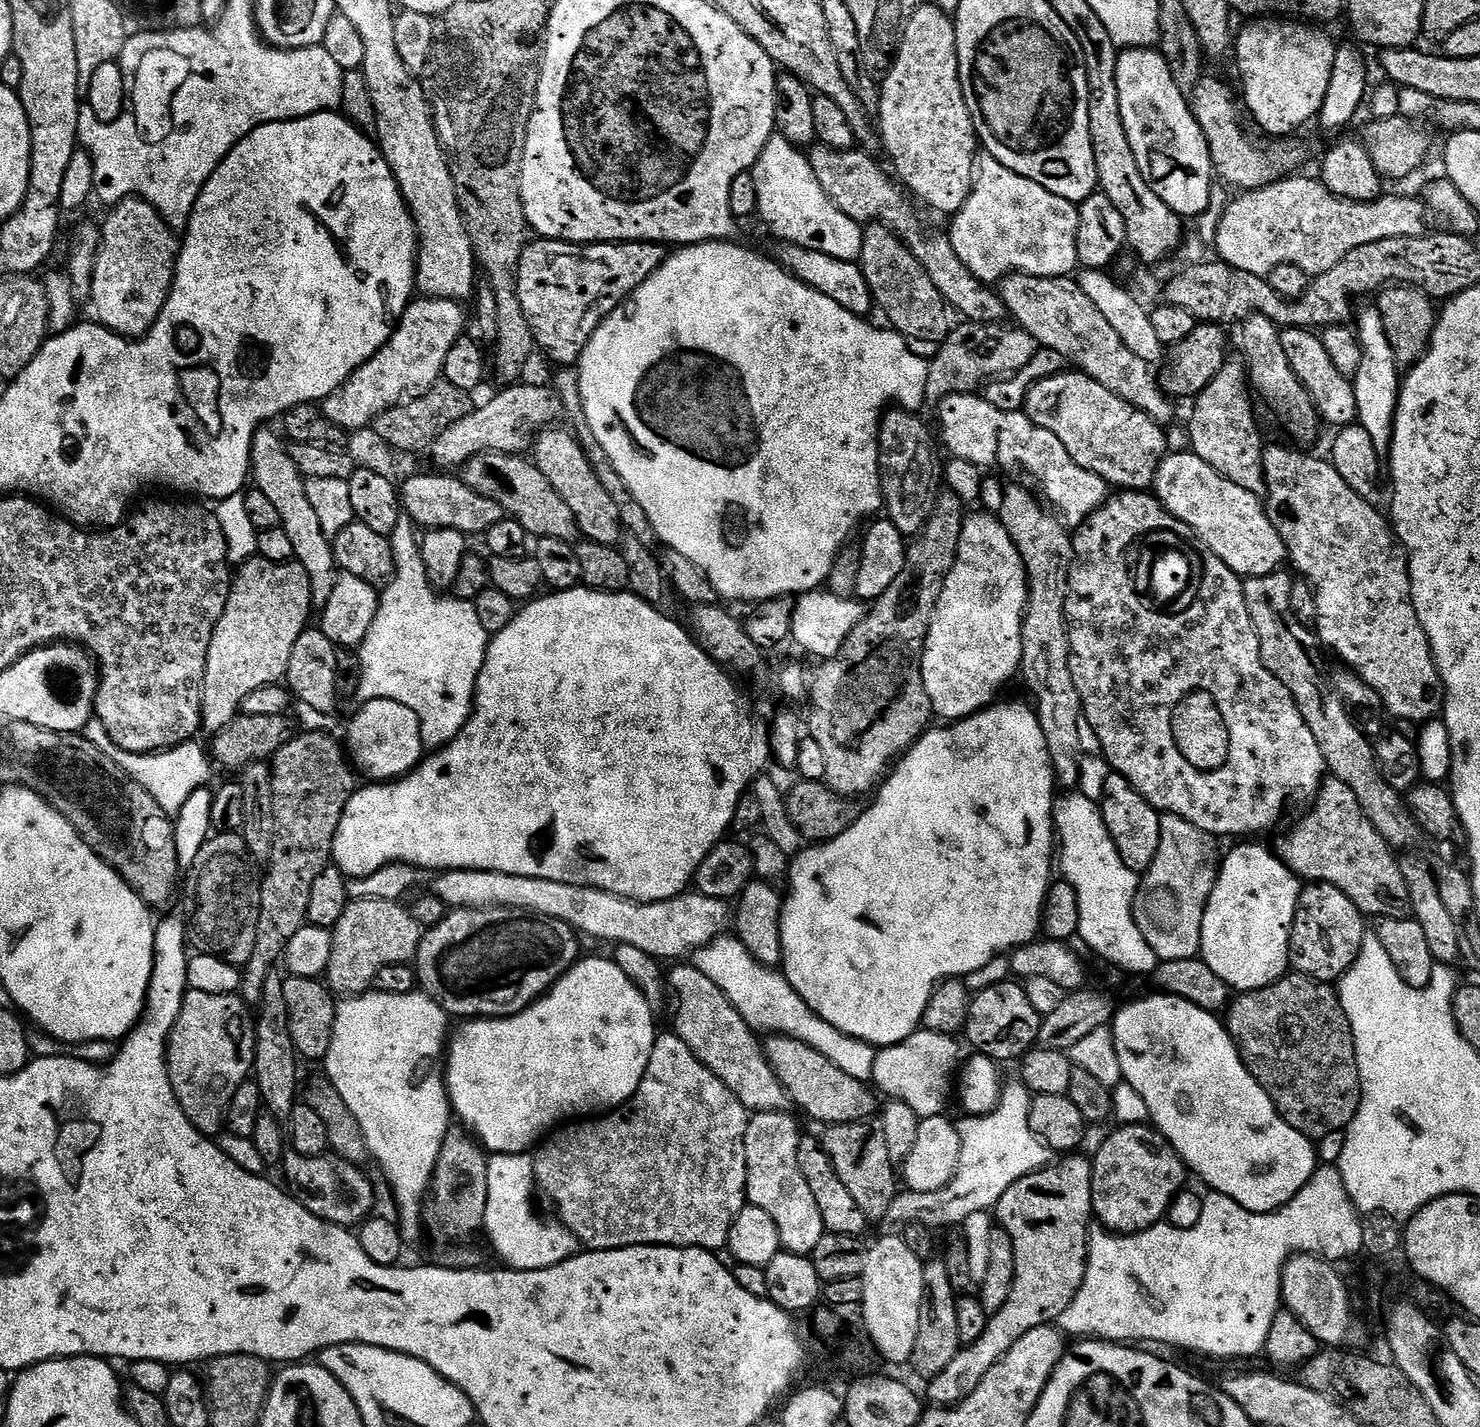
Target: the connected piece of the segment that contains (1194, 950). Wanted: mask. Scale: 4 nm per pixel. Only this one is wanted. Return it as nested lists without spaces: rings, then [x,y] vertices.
[[[1161,815],[1158,854],[1154,854],[1154,862],[1140,876],[1140,889],[1132,902],[1138,930],[1142,930],[1142,938],[1150,942],[1157,961],[1200,956],[1202,918],[1222,860],[1222,851],[1216,844],[1219,844],[1217,837],[1198,830],[1198,826],[1186,822],[1186,818]]]

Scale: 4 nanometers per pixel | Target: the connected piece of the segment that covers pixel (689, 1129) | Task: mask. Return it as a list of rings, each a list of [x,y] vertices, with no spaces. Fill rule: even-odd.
[[[674,1034],[657,1035],[654,1050],[650,1050],[650,1062],[646,1066],[646,1074],[638,1086],[638,1090],[628,1099],[627,1104],[617,1108],[614,1112],[601,1115],[599,1118],[584,1118],[579,1122],[568,1122],[559,1130],[553,1131],[539,1145],[535,1153],[535,1183],[539,1191],[545,1192],[556,1203],[559,1223],[563,1224],[576,1236],[585,1249],[593,1252],[614,1250],[615,1248],[629,1248],[643,1244],[665,1244],[671,1248],[707,1248],[720,1250],[727,1245],[728,1231],[738,1218],[738,1214],[746,1206],[748,1199],[748,1171],[746,1170],[746,1126],[750,1119],[748,1109],[734,1098],[732,1091],[719,1080],[714,1073],[702,1066],[698,1058]]]

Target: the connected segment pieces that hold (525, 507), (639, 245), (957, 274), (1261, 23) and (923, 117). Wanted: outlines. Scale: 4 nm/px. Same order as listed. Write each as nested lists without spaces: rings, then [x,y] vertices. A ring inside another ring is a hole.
[[[483,452],[467,460],[459,469],[458,476],[466,486],[470,486],[470,490],[498,502],[505,514],[517,520],[527,530],[529,537],[558,538],[567,544],[581,539],[580,527],[578,522],[574,522],[570,506],[562,502],[554,486],[546,482],[542,470],[538,470],[531,459],[523,455],[507,456],[501,452]]]
[[[543,238],[533,239],[524,245],[524,253],[518,266],[518,302],[522,302],[522,310],[530,322],[532,337],[536,339],[537,349],[542,353],[545,352],[550,359],[556,363],[556,366],[572,366],[579,361],[580,356],[586,350],[592,335],[598,330],[598,326],[621,302],[632,295],[634,289],[642,286],[654,270],[663,266],[666,259],[666,248],[663,244],[656,244],[653,240],[625,240],[623,242],[613,242],[611,244],[568,244],[565,240],[546,240]]]
[[[819,142],[813,143],[806,155],[814,170],[814,178],[818,178],[832,204],[861,226],[881,224],[883,228],[889,228],[912,251],[914,258],[918,258],[930,282],[938,286],[938,294],[942,294],[945,305],[953,313],[961,312],[965,321],[974,324],[999,324],[1005,319],[1004,299],[999,291],[970,274],[970,270],[954,254],[951,239],[945,233],[943,236],[938,229],[931,228],[920,217],[921,209],[914,203],[913,197],[891,175],[888,177],[884,173],[883,166],[872,157],[875,155],[851,148],[834,150]]]
[[[1256,18],[1245,24],[1248,25],[1241,32],[1239,29],[1234,40],[1236,68],[1244,83],[1243,107],[1247,115],[1249,112],[1256,119],[1256,124],[1262,131],[1269,132],[1269,137],[1291,137],[1299,133],[1296,131],[1303,124],[1308,124],[1311,120],[1313,123],[1319,117],[1322,102],[1326,102],[1326,90],[1330,87],[1330,70],[1334,70],[1337,41],[1331,40],[1324,33],[1327,31],[1296,18]]]
[[[934,2],[921,3],[919,8],[914,9],[907,17],[900,36],[900,48],[886,75],[888,77],[885,78],[884,84],[882,80],[880,88],[878,113],[878,135],[883,151],[888,151],[888,156],[896,167],[895,175],[899,183],[921,205],[929,204],[936,212],[955,214],[972,192],[978,163],[978,141],[970,110],[966,106],[966,98],[962,94],[953,17],[942,11]]]

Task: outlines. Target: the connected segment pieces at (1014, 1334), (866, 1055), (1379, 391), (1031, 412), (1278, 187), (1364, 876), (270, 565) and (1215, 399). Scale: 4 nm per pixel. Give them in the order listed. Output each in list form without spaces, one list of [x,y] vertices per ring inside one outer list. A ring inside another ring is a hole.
[[[1068,1154],[1063,1157],[1061,1164],[1053,1163],[1047,1168],[1039,1168],[1036,1172],[1032,1172],[1026,1178],[1022,1178],[1018,1182],[1014,1182],[1014,1186],[1010,1186],[1010,1190],[1006,1190],[1006,1194],[1002,1194],[1002,1198],[997,1202],[994,1215],[997,1216],[999,1227],[1006,1230],[1006,1234],[1010,1234],[1010,1242],[1014,1244],[1014,1286],[1010,1290],[1010,1298],[1006,1298],[1006,1306],[1002,1306],[1002,1310],[991,1313],[988,1318],[986,1330],[982,1333],[982,1338],[978,1338],[978,1342],[961,1347],[960,1352],[954,1358],[954,1362],[950,1362],[950,1366],[946,1366],[946,1370],[942,1370],[942,1374],[931,1377],[927,1381],[928,1384],[928,1400],[929,1405],[937,1408],[953,1408],[955,1404],[961,1404],[970,1394],[974,1394],[974,1390],[978,1390],[978,1382],[982,1382],[982,1378],[986,1374],[990,1374],[990,1366],[994,1366],[1006,1354],[1006,1350],[1010,1350],[1010,1346],[1014,1346],[1014,1342],[1018,1342],[1018,1338],[1022,1338],[1022,1334],[1030,1334],[1030,1330],[1038,1330],[1055,1325],[1059,1321],[1062,1310],[1066,1310],[1066,1306],[1070,1306],[1070,1302],[1074,1302],[1074,1298],[1078,1294],[1078,1290],[1084,1281],[1086,1274],[1086,1266],[1088,1265],[1088,1233],[1090,1225],[1093,1223],[1094,1213],[1092,1210],[1092,1161],[1086,1155]]]
[[[725,934],[706,947],[699,948],[694,954],[694,966],[699,972],[706,974],[706,978],[710,978],[710,982],[714,982],[714,986],[718,986],[722,994],[726,994],[726,998],[730,998],[732,1005],[740,1011],[753,1032],[794,1038],[818,1050],[818,1054],[830,1058],[830,1062],[834,1062],[838,1070],[850,1074],[850,1078],[862,1081],[869,1079],[877,1049],[850,1034],[842,1034],[842,1030],[830,1026],[830,1022],[814,1014],[814,1010],[806,1006],[798,990],[790,986],[783,971],[759,964],[735,935]]]
[[[1368,306],[1361,312],[1359,309],[1354,327],[1356,336],[1364,348],[1362,366],[1358,366],[1354,377],[1354,398],[1358,398],[1358,423],[1364,427],[1366,434],[1370,434],[1370,438],[1374,438],[1377,450],[1384,454],[1392,446],[1392,431],[1400,397],[1402,372],[1394,358],[1394,350],[1390,350],[1390,338],[1386,338],[1386,326],[1382,314],[1375,306]]]
[[[1065,370],[1038,382],[1023,411],[1038,427],[1050,430],[1082,470],[1098,474],[1116,490],[1151,489],[1160,461],[1169,451],[1167,431],[1150,414],[1142,414],[1079,370]]]
[[[1304,175],[1285,176],[1275,184],[1245,191],[1237,200],[1227,201],[1214,245],[1223,263],[1265,278],[1274,266],[1296,264],[1308,277],[1315,278],[1338,266],[1358,246],[1370,246],[1370,242],[1385,238],[1422,236],[1429,231],[1430,209],[1423,199],[1382,194],[1370,202],[1347,200],[1335,196],[1323,180]]]
[[[1325,779],[1305,812],[1308,813],[1278,847],[1285,866],[1301,881],[1329,884],[1342,890],[1365,917],[1404,916],[1410,908],[1408,884],[1402,878],[1397,853],[1366,818],[1358,798],[1354,798],[1354,790],[1341,780]]]
[[[263,558],[245,560],[239,565],[230,585],[222,618],[218,618],[210,638],[210,650],[206,654],[206,670],[200,687],[200,726],[205,733],[220,732],[231,720],[236,719],[242,702],[254,694],[254,690],[262,690],[284,680],[290,662],[290,650],[294,650],[294,642],[298,642],[304,629],[309,627],[308,614],[312,614],[313,610],[310,574],[306,574],[302,565],[295,562],[279,564]]]
[[[1229,358],[1224,361],[1222,370],[1207,384],[1204,391],[1195,397],[1192,417],[1188,420],[1188,440],[1191,451],[1196,453],[1202,462],[1214,466],[1222,478],[1234,482],[1234,486],[1242,486],[1242,490],[1250,490],[1255,496],[1263,497],[1268,491],[1264,481],[1264,449],[1266,441],[1260,437],[1260,428],[1256,425],[1256,416],[1252,413],[1250,393],[1250,377],[1243,359]]]

